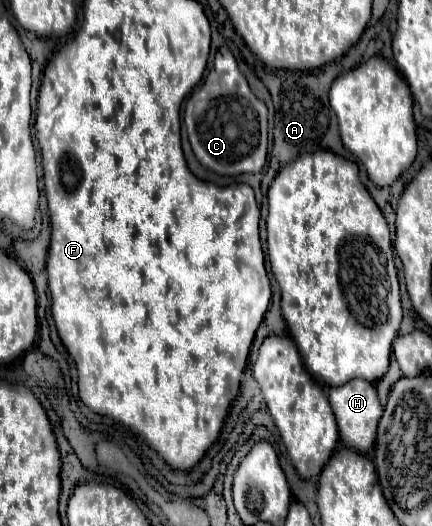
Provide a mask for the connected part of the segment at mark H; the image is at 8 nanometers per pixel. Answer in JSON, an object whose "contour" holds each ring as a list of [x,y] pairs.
{"contour":[[[354,378],[354,380],[346,382],[344,386],[330,388],[328,398],[330,398],[330,406],[334,410],[336,422],[338,422],[342,442],[346,446],[362,452],[362,454],[368,454],[374,448],[376,428],[378,428],[378,422],[382,418],[382,404],[378,400],[378,392],[376,392],[374,384],[362,382],[360,378]]]}

